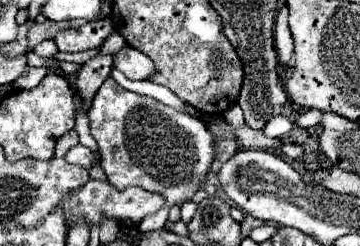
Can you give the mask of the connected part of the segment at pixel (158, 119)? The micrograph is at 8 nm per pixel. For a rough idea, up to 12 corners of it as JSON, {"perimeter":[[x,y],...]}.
{"perimeter":[[112,77],[88,117],[116,189],[166,199],[138,229],[162,229],[214,161],[198,117]]}

